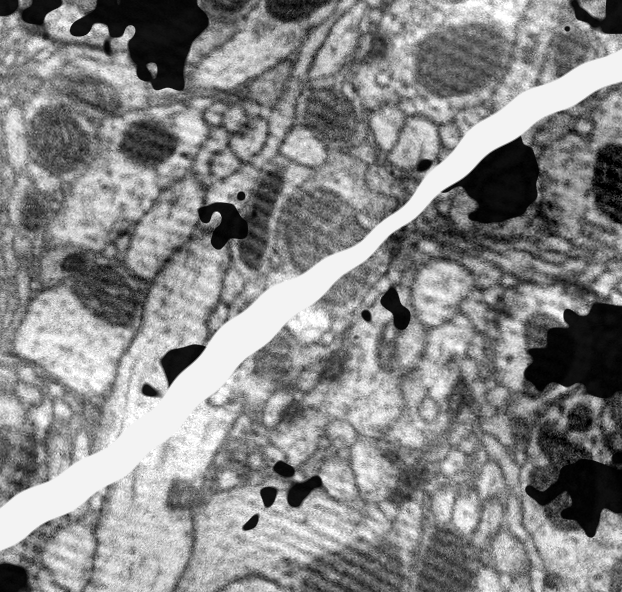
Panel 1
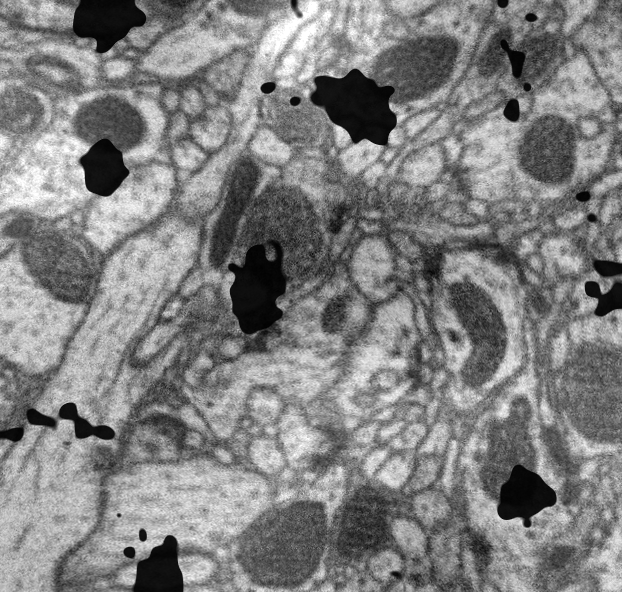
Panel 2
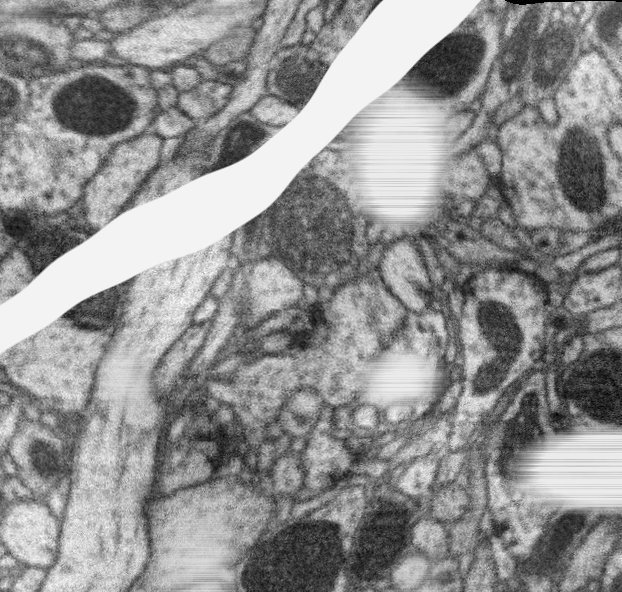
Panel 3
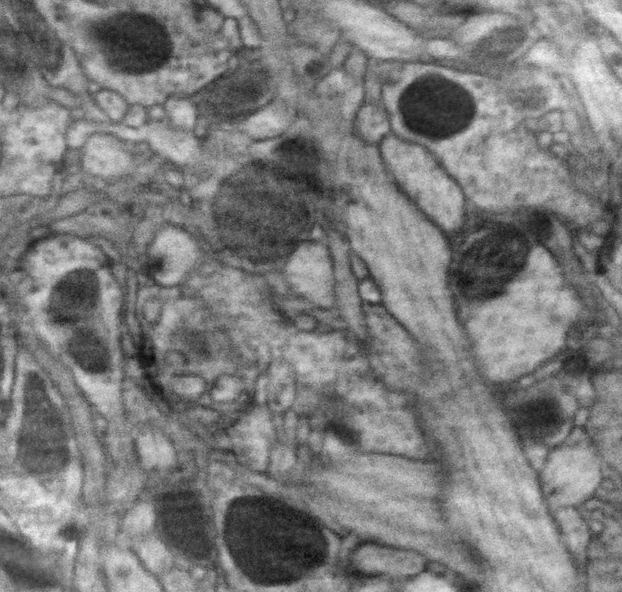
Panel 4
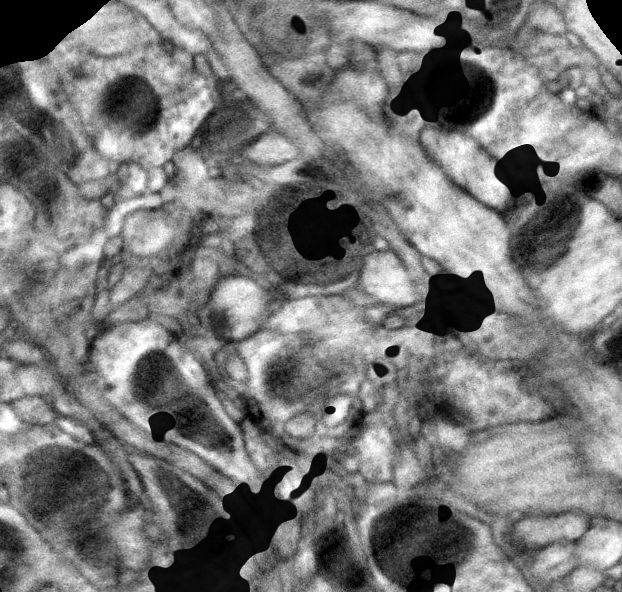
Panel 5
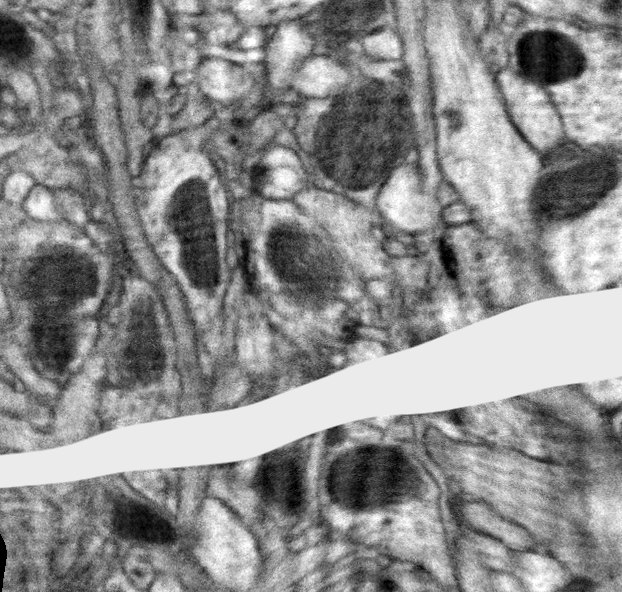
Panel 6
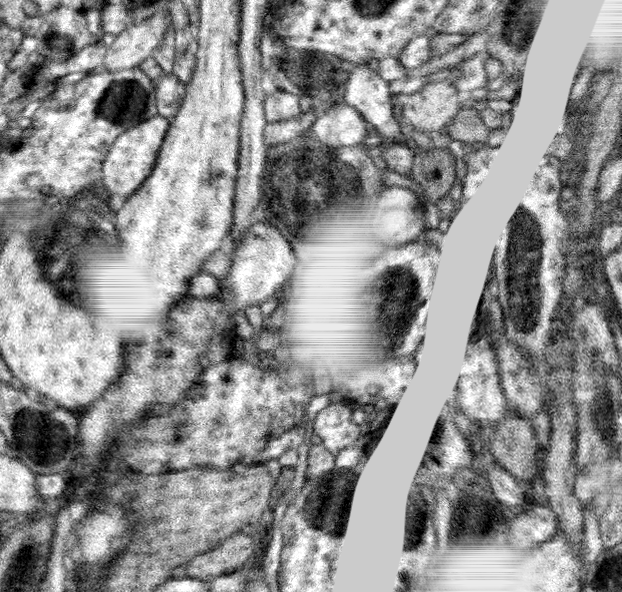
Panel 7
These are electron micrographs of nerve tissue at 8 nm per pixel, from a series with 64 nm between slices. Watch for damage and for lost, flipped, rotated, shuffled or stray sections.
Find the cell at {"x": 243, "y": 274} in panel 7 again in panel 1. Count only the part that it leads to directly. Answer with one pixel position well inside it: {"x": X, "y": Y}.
{"x": 304, "y": 321}

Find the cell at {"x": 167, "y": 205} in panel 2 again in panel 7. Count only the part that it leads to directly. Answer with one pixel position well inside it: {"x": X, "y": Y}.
{"x": 130, "y": 159}

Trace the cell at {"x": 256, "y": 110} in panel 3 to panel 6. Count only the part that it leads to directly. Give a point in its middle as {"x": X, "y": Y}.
{"x": 384, "y": 44}

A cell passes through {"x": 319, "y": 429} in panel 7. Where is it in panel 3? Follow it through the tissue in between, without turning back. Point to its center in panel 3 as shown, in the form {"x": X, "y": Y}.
{"x": 325, "y": 461}

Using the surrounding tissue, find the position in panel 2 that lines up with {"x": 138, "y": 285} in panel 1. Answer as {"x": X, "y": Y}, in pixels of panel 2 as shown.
{"x": 93, "y": 260}

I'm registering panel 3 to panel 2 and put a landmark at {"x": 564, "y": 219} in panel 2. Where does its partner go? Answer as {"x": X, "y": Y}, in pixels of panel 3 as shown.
{"x": 600, "y": 256}

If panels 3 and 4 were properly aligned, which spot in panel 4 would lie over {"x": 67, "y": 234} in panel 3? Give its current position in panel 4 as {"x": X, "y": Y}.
{"x": 486, "y": 232}

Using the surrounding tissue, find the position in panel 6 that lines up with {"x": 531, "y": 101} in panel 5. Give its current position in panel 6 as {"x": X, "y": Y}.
{"x": 618, "y": 83}

